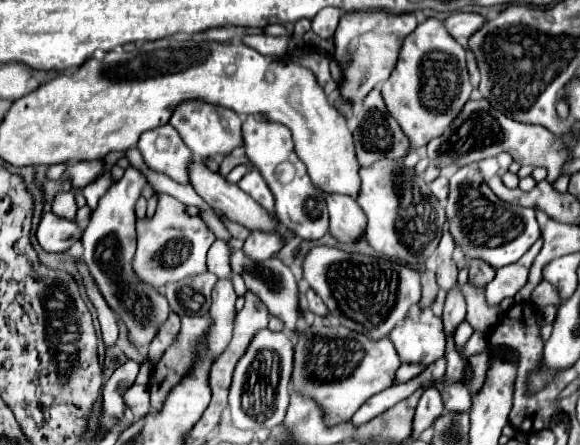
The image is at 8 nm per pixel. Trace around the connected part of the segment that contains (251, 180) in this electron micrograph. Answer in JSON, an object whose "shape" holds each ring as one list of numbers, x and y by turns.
{"shape":[[257,169,249,171,239,183,239,189,243,189,247,195,251,195,259,205,263,205,267,211,273,213,273,193,269,191,269,187,265,185,261,173]]}

